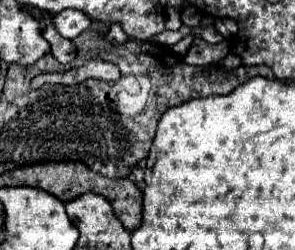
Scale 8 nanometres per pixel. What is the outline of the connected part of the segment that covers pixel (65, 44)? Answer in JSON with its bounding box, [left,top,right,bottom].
[43,27,75,65]

